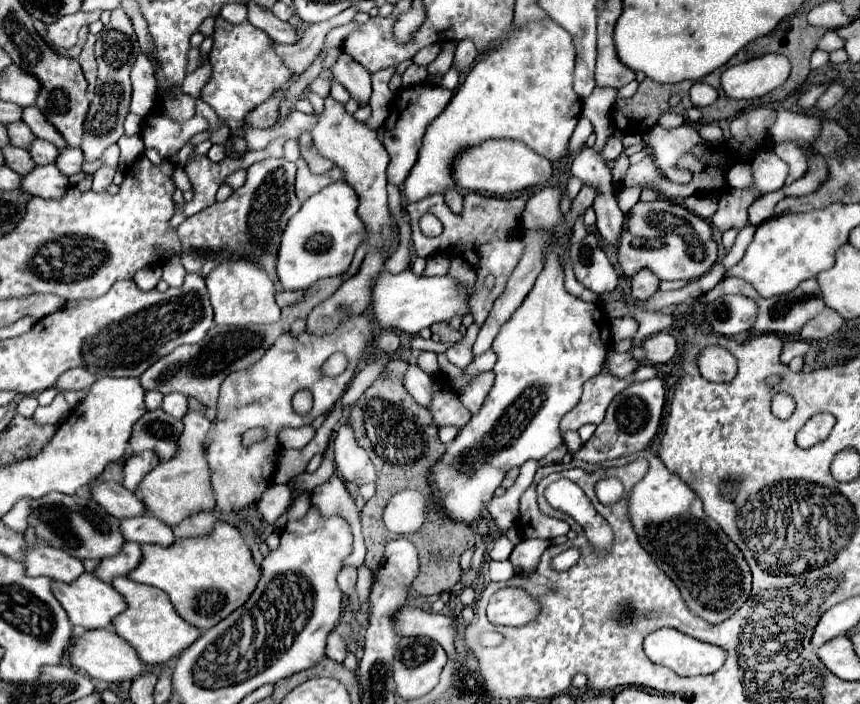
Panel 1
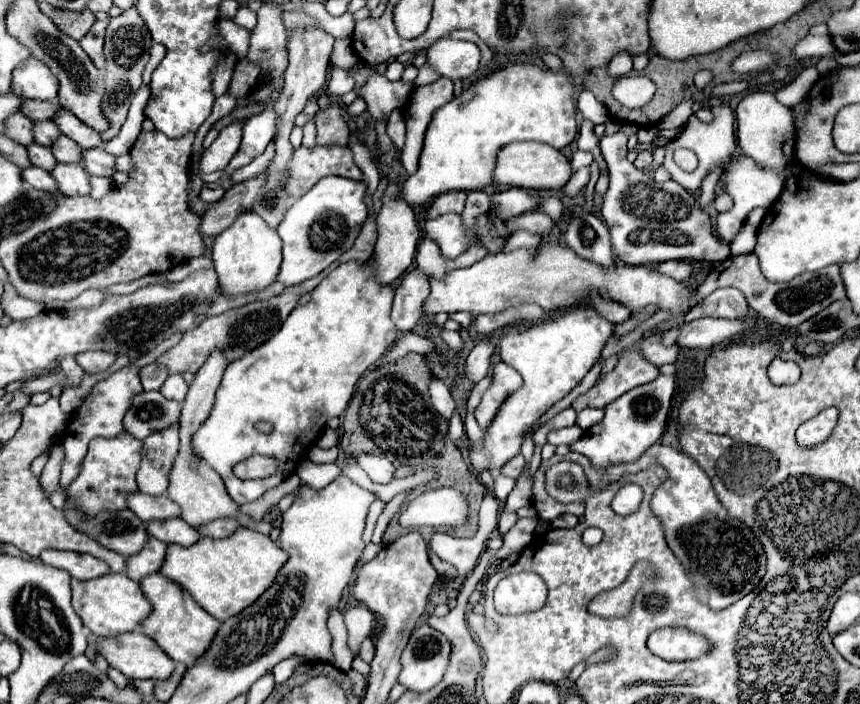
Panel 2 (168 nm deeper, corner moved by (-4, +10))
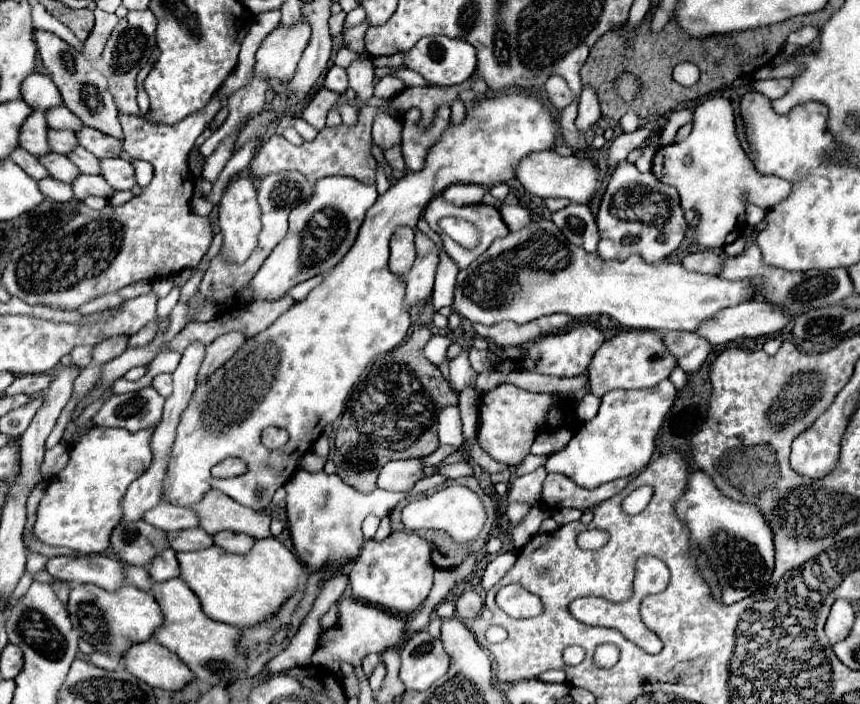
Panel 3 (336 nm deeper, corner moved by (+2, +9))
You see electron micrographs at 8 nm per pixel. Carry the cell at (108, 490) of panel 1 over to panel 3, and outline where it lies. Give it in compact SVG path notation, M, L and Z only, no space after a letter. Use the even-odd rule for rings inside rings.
M162 501L158 507L150 509L144 515L144 521L148 521L150 525L154 525L162 531L184 531L184 529L194 529L200 525L196 511L176 507L166 501Z

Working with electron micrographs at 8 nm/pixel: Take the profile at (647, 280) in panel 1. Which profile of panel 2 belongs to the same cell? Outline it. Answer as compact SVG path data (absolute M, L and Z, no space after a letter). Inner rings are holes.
M660 262L656 264L656 270L660 270L660 274L668 274L670 278L676 278L678 282L686 280L692 276L692 264L690 262Z

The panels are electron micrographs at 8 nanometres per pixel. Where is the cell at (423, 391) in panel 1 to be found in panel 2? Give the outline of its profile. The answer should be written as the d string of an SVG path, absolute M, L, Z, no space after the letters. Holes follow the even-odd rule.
M432 376L430 382L428 382L428 392L430 392L430 398L432 398L432 406L444 418L450 418L452 412L454 412L454 400L450 396L450 390L444 386L444 382L440 378Z

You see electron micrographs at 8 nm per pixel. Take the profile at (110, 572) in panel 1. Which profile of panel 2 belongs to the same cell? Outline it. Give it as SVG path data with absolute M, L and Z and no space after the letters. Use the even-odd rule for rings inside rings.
M150 538L148 546L144 546L140 554L126 558L126 576L132 580L140 580L148 574L158 572L158 568L164 562L164 556L166 556L166 544L156 538Z

